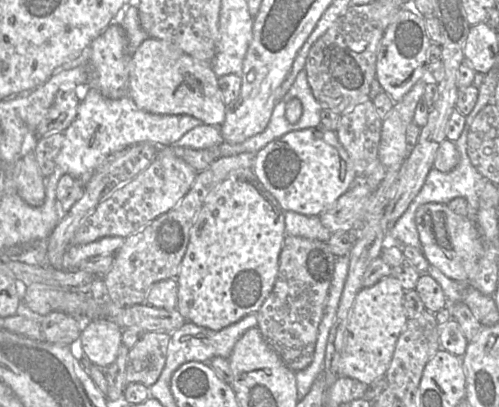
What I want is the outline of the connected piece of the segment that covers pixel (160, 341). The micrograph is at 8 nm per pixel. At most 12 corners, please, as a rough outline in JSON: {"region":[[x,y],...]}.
{"region":[[144,332],[129,350],[126,384],[156,383],[170,338]]}

